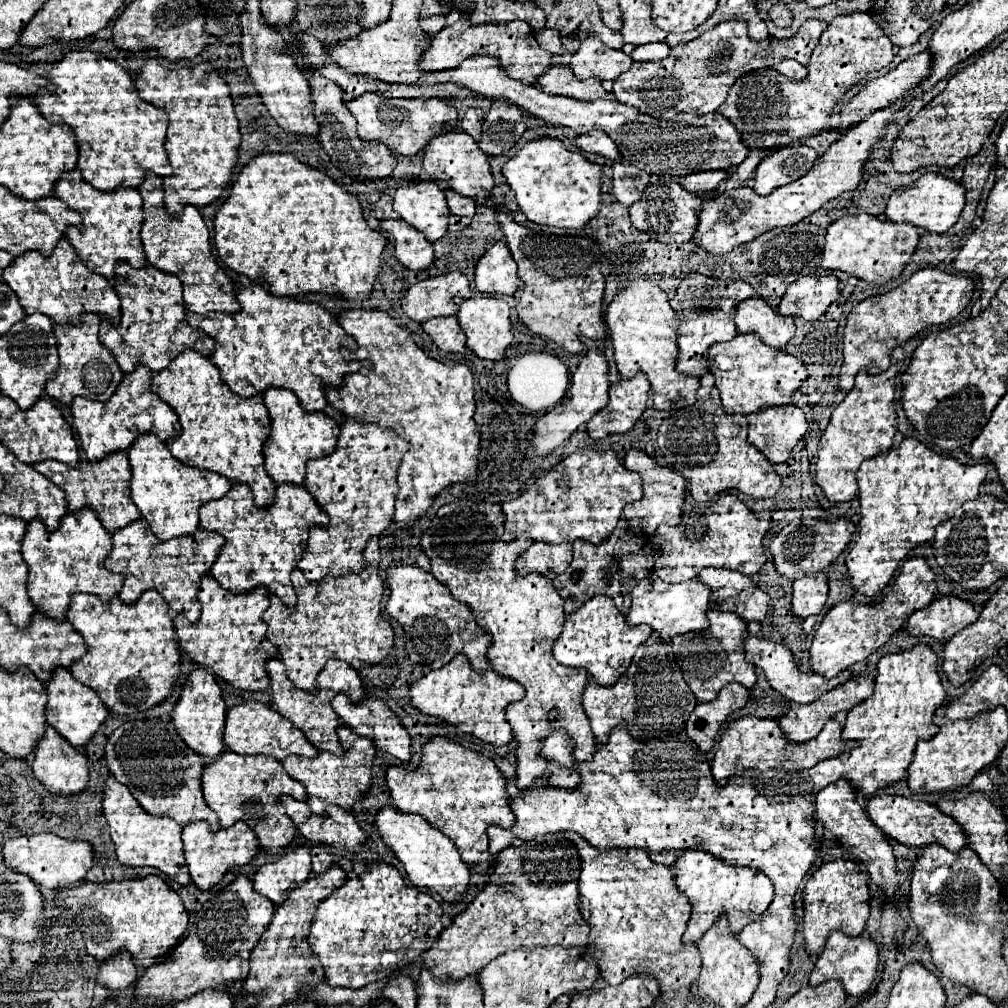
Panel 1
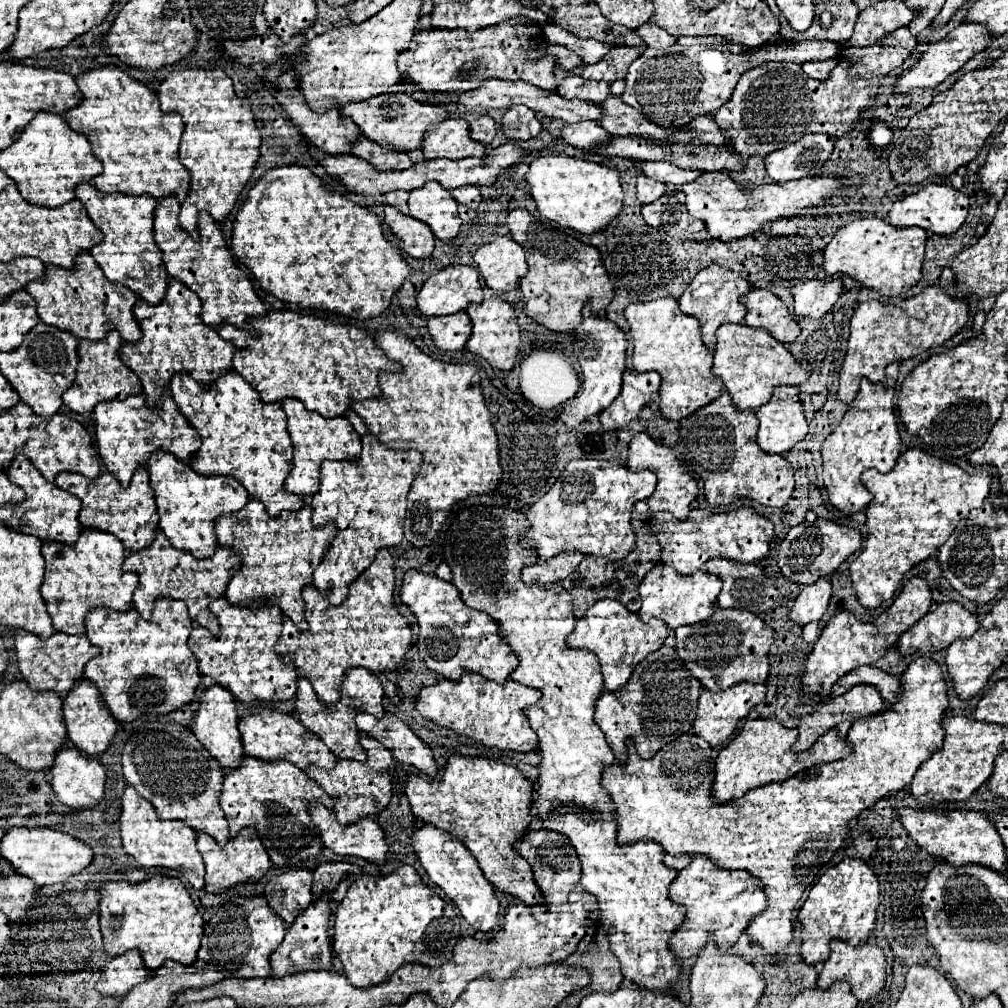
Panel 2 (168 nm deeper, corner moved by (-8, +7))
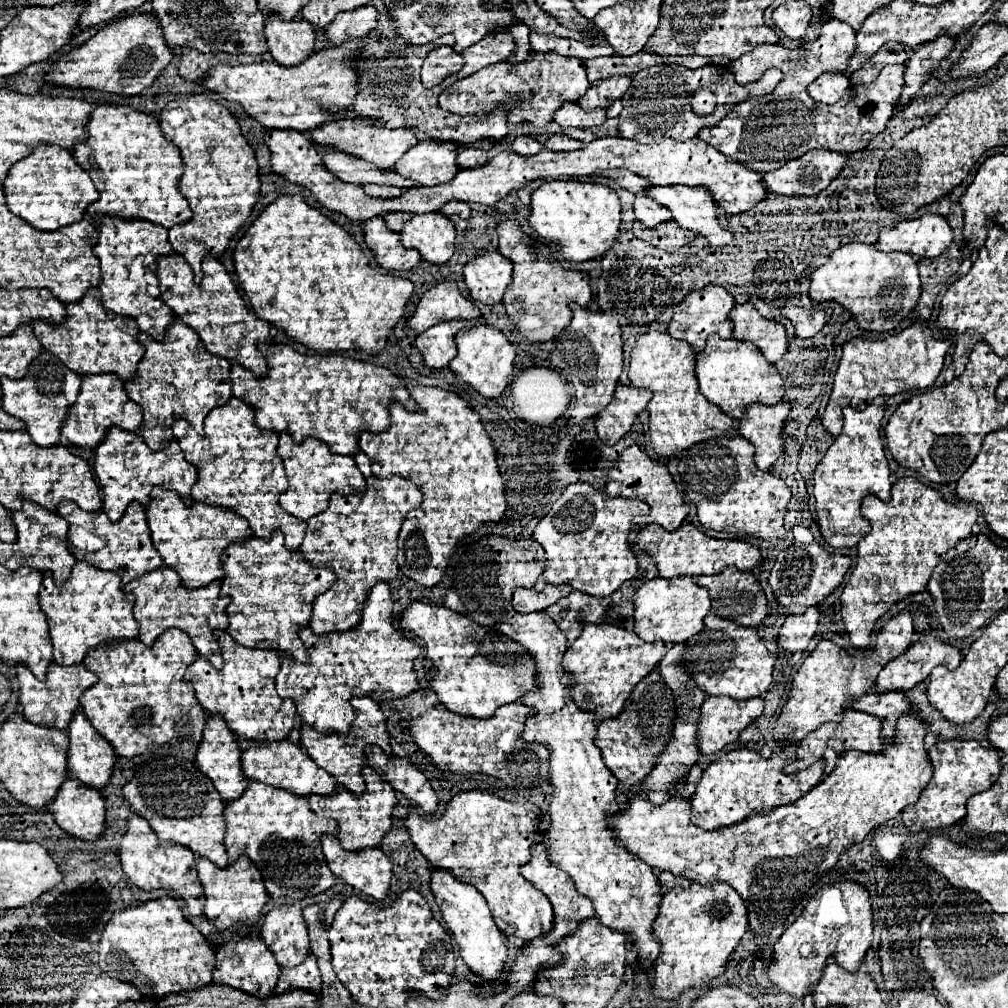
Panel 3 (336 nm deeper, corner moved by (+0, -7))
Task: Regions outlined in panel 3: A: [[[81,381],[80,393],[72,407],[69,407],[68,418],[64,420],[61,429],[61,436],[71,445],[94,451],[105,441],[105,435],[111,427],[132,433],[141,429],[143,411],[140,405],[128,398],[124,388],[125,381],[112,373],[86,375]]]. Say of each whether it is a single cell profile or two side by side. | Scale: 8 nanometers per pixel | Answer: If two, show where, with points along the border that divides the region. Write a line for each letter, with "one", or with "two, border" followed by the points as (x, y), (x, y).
A: one

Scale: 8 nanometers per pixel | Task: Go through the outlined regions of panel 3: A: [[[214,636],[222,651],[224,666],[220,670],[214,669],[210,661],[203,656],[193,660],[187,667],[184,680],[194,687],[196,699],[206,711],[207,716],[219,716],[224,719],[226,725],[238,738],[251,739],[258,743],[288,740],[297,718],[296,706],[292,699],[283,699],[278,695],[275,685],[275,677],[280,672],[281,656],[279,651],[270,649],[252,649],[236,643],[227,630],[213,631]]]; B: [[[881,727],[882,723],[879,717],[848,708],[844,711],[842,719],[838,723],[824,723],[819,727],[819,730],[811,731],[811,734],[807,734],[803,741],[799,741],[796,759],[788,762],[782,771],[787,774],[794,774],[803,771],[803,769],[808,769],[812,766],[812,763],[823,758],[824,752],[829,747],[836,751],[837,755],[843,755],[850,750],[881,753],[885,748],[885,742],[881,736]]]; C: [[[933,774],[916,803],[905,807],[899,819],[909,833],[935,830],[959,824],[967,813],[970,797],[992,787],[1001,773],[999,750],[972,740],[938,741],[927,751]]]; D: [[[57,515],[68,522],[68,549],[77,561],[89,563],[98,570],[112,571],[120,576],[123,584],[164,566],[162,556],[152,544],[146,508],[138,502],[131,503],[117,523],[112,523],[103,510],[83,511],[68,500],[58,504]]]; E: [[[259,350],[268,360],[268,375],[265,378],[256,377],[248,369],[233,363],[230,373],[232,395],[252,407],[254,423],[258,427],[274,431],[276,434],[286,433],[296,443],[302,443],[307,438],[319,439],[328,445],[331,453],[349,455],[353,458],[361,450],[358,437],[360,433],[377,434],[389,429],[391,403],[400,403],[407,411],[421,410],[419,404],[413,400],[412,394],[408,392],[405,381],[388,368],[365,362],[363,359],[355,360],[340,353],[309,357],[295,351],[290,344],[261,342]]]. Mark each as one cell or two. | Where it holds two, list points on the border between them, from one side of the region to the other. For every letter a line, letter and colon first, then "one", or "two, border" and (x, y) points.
A: one
B: one
C: one
D: one
E: one

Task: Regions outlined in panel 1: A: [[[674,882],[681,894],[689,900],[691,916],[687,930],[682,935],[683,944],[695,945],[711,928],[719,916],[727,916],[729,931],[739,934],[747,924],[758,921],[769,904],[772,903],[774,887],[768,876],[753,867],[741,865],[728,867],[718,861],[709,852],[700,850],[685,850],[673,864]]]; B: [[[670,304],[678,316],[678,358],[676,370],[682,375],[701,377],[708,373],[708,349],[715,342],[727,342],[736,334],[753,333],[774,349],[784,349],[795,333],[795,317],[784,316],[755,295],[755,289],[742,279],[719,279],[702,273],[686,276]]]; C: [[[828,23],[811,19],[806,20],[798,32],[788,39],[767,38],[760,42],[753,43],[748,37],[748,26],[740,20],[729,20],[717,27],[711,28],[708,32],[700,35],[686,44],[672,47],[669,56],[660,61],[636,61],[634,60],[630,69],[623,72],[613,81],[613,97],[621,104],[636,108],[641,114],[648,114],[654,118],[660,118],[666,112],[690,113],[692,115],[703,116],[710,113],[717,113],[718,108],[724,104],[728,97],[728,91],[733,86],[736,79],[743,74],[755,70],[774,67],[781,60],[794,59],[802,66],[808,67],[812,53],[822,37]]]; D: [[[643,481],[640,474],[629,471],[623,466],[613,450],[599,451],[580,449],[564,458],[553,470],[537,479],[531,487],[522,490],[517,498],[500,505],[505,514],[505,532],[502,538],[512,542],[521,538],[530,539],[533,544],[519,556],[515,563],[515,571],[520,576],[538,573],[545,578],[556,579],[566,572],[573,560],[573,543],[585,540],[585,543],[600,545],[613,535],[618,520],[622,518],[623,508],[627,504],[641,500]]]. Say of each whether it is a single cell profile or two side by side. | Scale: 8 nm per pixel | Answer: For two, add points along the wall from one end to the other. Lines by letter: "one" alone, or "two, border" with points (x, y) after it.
A: one
B: two, border (755, 296), (741, 300), (734, 307), (733, 321), (739, 332)
C: one
D: two, border (533, 543), (553, 543), (572, 543)

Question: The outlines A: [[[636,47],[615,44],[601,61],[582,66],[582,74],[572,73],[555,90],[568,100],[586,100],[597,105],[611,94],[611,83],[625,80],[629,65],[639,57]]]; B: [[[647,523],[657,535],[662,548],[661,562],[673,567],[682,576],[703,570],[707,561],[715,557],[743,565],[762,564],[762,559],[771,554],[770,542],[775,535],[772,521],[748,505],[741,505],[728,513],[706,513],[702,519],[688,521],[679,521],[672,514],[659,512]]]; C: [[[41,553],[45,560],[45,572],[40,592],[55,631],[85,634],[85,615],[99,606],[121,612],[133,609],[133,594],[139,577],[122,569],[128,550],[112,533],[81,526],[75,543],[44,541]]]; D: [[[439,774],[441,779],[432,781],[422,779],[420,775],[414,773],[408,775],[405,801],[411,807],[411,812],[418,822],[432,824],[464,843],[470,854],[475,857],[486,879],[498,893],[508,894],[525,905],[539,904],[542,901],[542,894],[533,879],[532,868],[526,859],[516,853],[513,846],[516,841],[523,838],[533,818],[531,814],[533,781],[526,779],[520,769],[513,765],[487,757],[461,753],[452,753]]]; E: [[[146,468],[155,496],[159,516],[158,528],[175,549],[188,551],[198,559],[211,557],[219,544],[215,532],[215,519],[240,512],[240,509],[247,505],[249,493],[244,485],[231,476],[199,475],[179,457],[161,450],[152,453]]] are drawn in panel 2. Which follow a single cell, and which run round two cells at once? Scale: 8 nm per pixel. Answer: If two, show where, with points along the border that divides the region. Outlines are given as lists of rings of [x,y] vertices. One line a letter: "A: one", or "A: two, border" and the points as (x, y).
A: two, border (581, 75), (583, 78), (603, 79), (610, 83)
B: one
C: one
D: one
E: one

